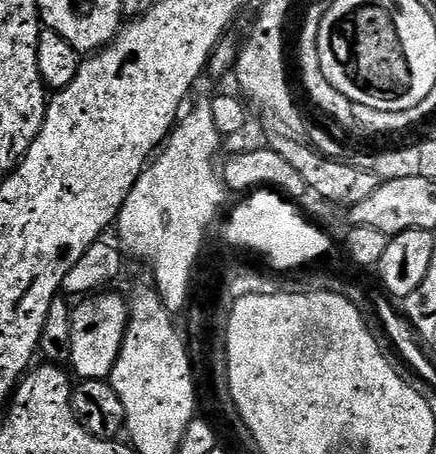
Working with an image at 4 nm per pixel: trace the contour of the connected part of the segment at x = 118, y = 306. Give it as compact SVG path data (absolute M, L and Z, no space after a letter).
M100 291L94 295L87 295L78 306L74 306L71 313L73 319L73 351L71 352L70 368L74 376L89 381L102 381L110 378L113 367L117 363L117 355L123 346L127 335L129 318L129 301L115 291Z

